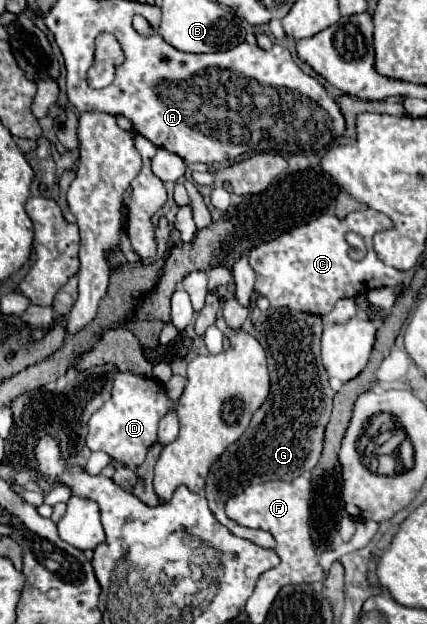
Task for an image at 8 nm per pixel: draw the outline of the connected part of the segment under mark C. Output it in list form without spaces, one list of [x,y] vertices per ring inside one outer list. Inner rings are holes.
[[[364,209],[350,213],[346,219],[334,215],[320,215],[306,225],[300,225],[288,233],[278,235],[272,241],[266,241],[248,251],[250,265],[256,273],[256,293],[266,297],[272,307],[288,307],[310,315],[326,315],[338,299],[356,297],[378,287],[396,285],[406,281],[406,273],[380,263],[374,257],[372,237],[378,231],[390,229],[392,221],[374,209]],[[354,231],[364,237],[368,253],[362,261],[352,261],[348,257],[348,243],[344,235]]]

